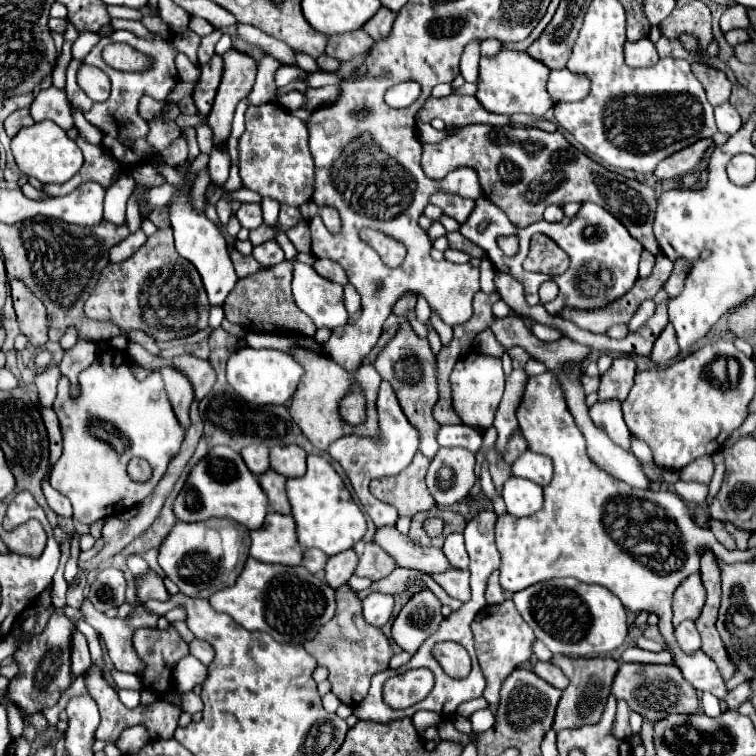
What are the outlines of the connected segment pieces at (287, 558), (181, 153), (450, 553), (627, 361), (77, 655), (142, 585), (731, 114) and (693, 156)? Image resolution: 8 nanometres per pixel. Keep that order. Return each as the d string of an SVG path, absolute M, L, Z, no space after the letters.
M270 511L260 529L250 533L250 557L262 563L300 565L304 549L296 541L296 523L290 515Z
M180 135L164 151L164 161L166 161L166 165L172 165L174 167L174 165L186 161L186 157L188 157L188 139L184 135Z
M452 533L446 537L444 541L444 553L448 557L448 561L456 567L456 569L468 569L468 551L464 547L464 535L462 533Z
M616 357L610 369L600 377L598 387L600 401L606 399L624 401L634 383L634 375L636 375L636 361L632 357Z
M76 631L72 635L74 635L72 643L70 643L72 645L72 673L76 677L80 677L84 673L84 669L88 667L88 663L90 663L90 651L88 651L86 637L80 631Z
M148 571L142 577L136 577L134 587L136 587L136 595L140 597L142 603L148 601L148 599L158 599L158 601L168 599L168 591L166 591L162 579L154 571Z
M730 103L718 105L718 107L714 109L714 115L716 115L716 123L718 123L718 131L720 131L720 133L732 135L732 133L736 133L736 131L742 127L740 115L736 113L736 109L734 109Z
M700 139L694 145L676 151L672 157L666 157L664 161L660 161L654 175L658 179L676 179L676 177L682 177L682 175L694 171L710 143L712 143L712 139Z

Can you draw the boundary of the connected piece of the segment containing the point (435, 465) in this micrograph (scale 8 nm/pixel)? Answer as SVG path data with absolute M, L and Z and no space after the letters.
M440 449L426 473L426 485L438 507L450 507L470 493L476 483L474 453L468 449Z

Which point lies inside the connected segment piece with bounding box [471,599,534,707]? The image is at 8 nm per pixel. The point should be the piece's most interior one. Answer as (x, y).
(502, 638)

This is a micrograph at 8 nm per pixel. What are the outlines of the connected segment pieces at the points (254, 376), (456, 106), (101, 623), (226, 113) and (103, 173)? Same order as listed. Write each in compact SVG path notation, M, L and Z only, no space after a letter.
M244 347L230 355L226 365L226 379L236 395L254 405L284 405L294 395L304 369L288 353L278 349Z
M456 93L442 97L442 99L430 97L418 113L420 123L430 123L436 117L440 117L446 123L446 127L472 125L472 123L484 123L484 125L506 125L508 123L506 115L488 113L484 111L484 107L480 107L480 103L474 97L456 95Z
M88 599L82 601L80 613L86 623L90 623L96 633L102 637L108 655L118 671L128 671L140 675L146 669L146 663L136 655L132 647L132 635L138 629L138 625L146 628L156 628L158 615L148 613L143 606L136 608L131 617L106 617L104 613L98 613Z
M236 49L224 53L224 73L214 99L214 107L208 115L208 125L214 133L214 147L224 147L230 137L230 125L234 109L244 99L256 79L256 61Z
M78 137L78 147L84 153L84 165L82 169L66 183L62 185L44 185L44 193L48 193L50 197L58 197L58 195L68 195L72 193L78 185L86 183L86 181L96 181L100 183L104 189L108 189L116 179L118 179L118 161L110 155L110 151L98 147L98 145L90 145L86 143L82 137Z

